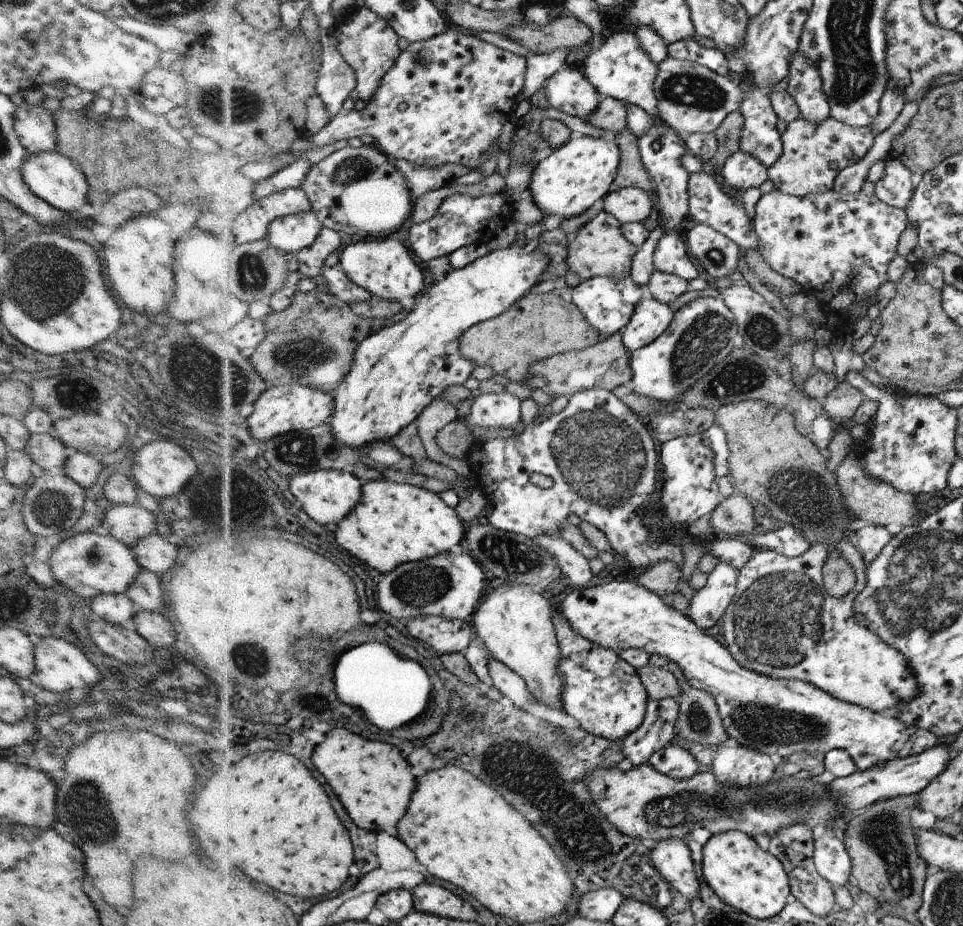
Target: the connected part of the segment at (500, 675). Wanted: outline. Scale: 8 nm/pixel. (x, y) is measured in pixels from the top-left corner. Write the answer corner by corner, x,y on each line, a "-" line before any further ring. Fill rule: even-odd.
490,657
488,668
493,686
500,690
503,696
510,699
517,707
522,708
528,702
536,702
532,698
529,688
526,688
526,681
518,676
518,673
514,672
513,669
508,668
503,662
493,657

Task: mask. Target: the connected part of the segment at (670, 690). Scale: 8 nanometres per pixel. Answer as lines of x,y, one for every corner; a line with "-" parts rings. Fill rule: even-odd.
652,663
637,669
642,684
645,685
649,700
662,700
663,698
676,698
681,694
680,685
676,676
667,667
658,667

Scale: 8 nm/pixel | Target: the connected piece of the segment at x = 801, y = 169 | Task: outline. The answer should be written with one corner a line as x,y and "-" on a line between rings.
832,116
821,124
809,124
803,117
799,117
781,133
783,154
780,159
769,168
769,180
774,183
774,188
779,192
788,193
791,196
804,197
809,193
824,193
833,189
836,176
848,166
862,160
873,146
875,132
871,126
852,127
836,121

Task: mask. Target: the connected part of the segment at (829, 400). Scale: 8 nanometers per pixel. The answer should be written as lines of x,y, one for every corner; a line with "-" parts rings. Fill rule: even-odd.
845,380
838,383
838,386
830,392
824,400
822,406
828,410
828,415
835,422
841,423
842,420
853,419
854,412
858,410
858,406
866,400
861,392

